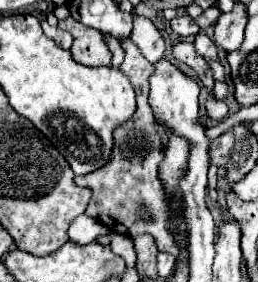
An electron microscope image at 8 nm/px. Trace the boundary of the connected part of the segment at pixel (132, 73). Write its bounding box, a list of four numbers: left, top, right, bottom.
[74,40,182,260]

